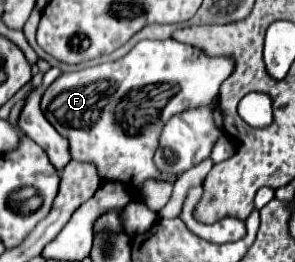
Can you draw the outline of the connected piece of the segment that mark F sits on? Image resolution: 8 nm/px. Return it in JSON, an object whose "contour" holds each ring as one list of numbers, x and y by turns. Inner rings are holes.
{"contour":[[142,40,118,62,64,72,42,96,48,122,70,140,74,160,96,162,104,180,142,188,146,180,174,184,176,174,160,172,152,162,164,124,188,110,214,104,222,82,234,72,234,58,210,58,190,44,168,40]]}

